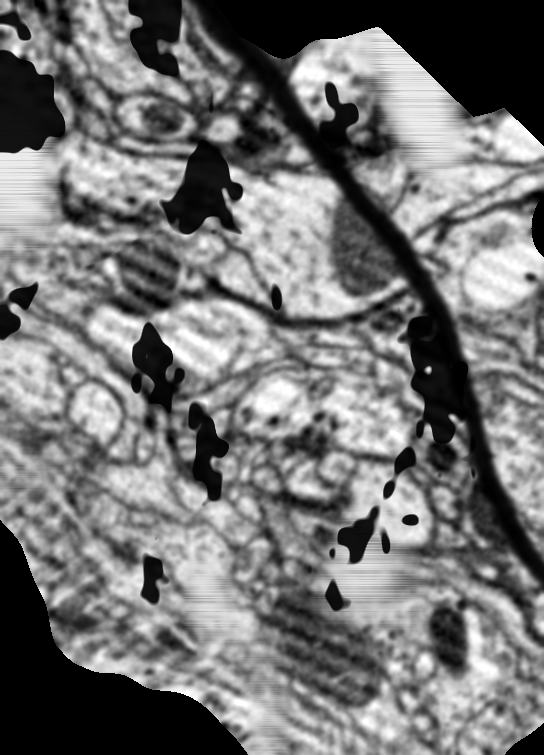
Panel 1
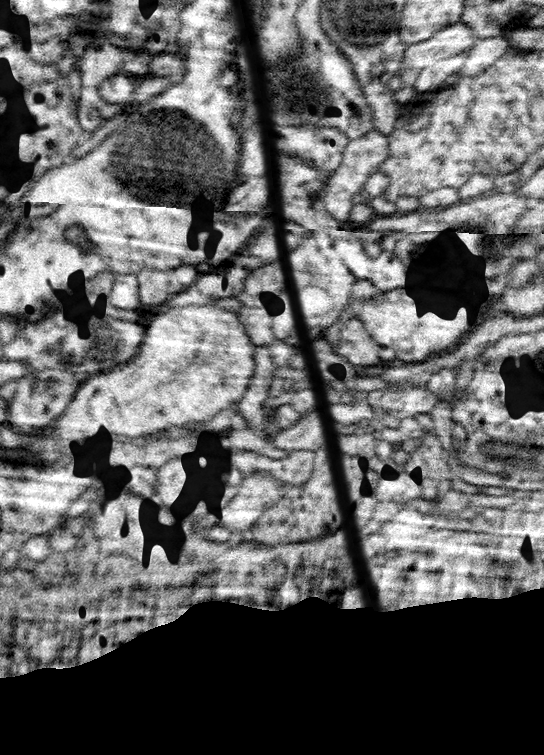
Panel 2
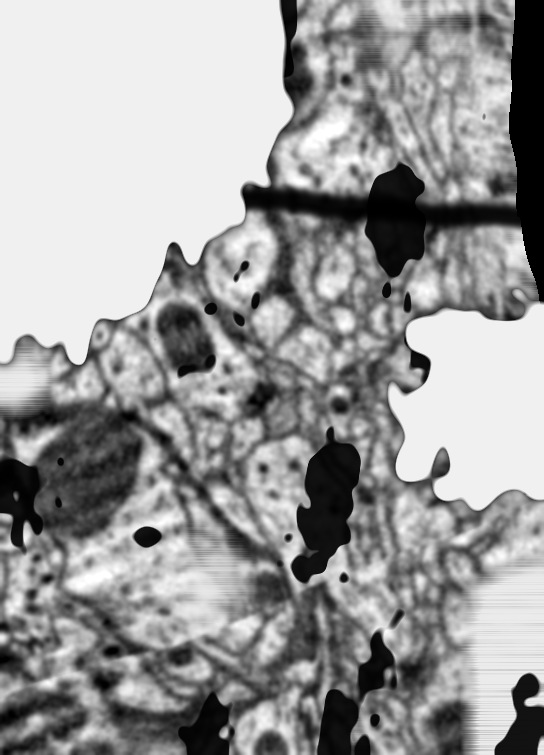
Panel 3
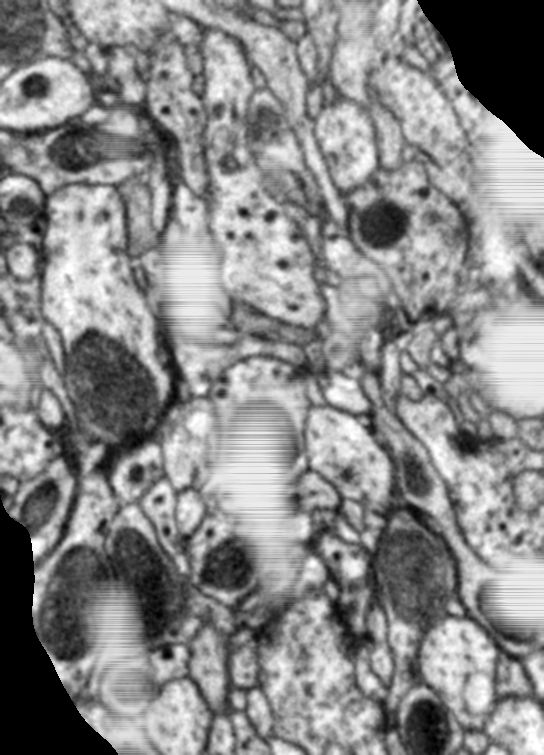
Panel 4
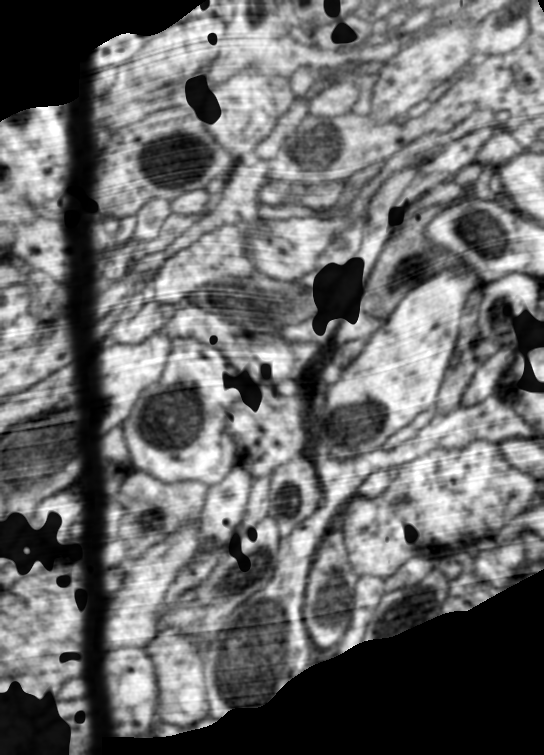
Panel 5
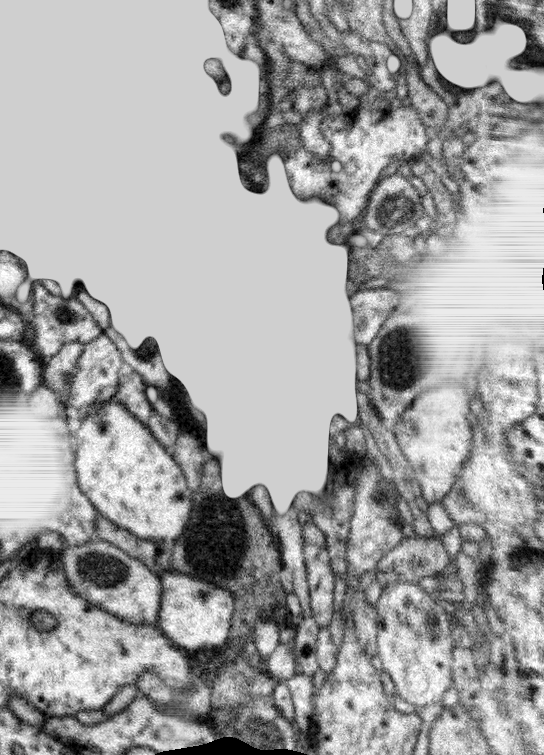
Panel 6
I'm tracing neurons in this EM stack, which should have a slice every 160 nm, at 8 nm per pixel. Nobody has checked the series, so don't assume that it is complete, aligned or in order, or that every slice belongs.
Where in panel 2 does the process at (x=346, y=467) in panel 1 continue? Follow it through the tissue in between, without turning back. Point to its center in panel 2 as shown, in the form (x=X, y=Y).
(x=355, y=346)

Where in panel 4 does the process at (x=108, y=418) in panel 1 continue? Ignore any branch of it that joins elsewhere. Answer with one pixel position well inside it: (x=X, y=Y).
(x=347, y=134)

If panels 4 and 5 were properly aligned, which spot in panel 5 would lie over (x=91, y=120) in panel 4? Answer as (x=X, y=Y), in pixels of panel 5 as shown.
(x=483, y=191)

